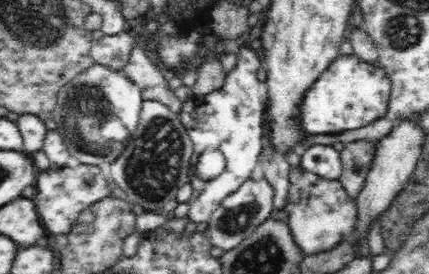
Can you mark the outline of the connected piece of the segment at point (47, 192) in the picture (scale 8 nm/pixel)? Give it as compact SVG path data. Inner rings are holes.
M80 164L76 168L68 166L41 170L34 183L36 188L36 209L43 225L52 233L68 233L74 227L83 209L112 195L100 168L96 165Z

